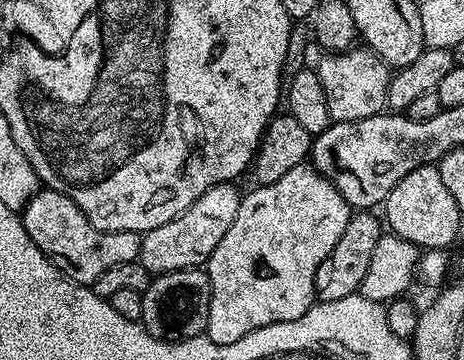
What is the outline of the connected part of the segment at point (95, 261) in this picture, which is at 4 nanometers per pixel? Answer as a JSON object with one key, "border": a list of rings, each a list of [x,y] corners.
{"border":[[[50,189],[36,191],[35,196],[23,206],[21,221],[25,225],[25,233],[29,233],[33,245],[37,245],[37,249],[41,249],[41,253],[45,253],[47,260],[62,275],[66,275],[68,279],[72,279],[74,283],[92,285],[103,273],[108,272],[109,269],[125,265],[126,262],[138,260],[141,253],[143,235],[140,232],[102,231],[101,229],[97,229],[97,225],[93,225],[93,221],[89,221],[89,217],[85,217],[83,210],[69,197],[65,197],[65,193],[57,193]]]}

